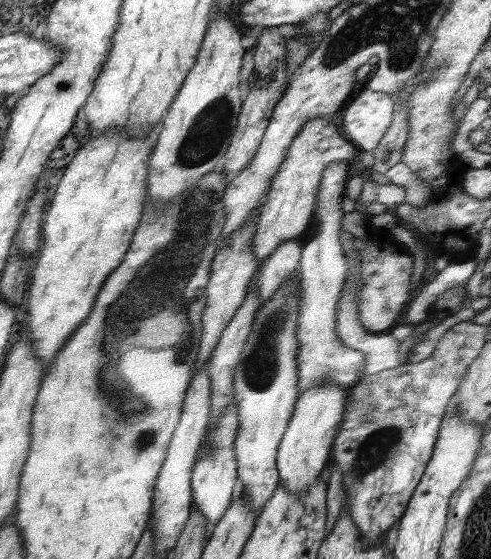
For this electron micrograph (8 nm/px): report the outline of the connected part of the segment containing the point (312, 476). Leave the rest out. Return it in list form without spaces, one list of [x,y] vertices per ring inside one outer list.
[[[324,383],[317,387],[304,389],[297,398],[293,418],[289,422],[281,447],[277,453],[277,470],[280,472],[281,484],[293,493],[305,491],[322,476],[324,466],[330,456],[334,436],[339,432],[342,416],[345,416],[346,389],[336,383]]]

